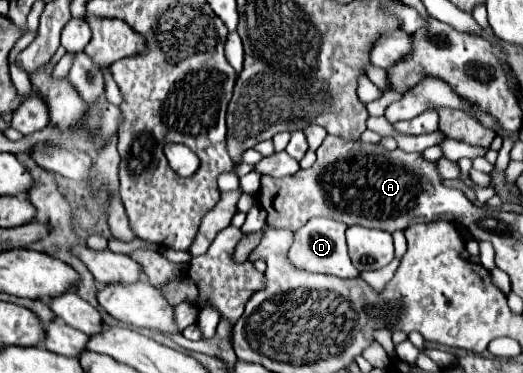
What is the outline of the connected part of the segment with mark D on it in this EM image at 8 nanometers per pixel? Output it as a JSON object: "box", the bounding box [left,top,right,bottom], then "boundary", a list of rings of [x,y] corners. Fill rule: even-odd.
{"box":[289,218,359,278],"boundary":[[[313,218],[303,228],[295,232],[295,242],[289,248],[289,262],[307,272],[321,272],[321,274],[333,274],[339,278],[357,278],[359,270],[351,264],[351,258],[347,254],[347,242],[345,242],[345,230],[347,226],[343,222],[335,222],[331,218]]]}

